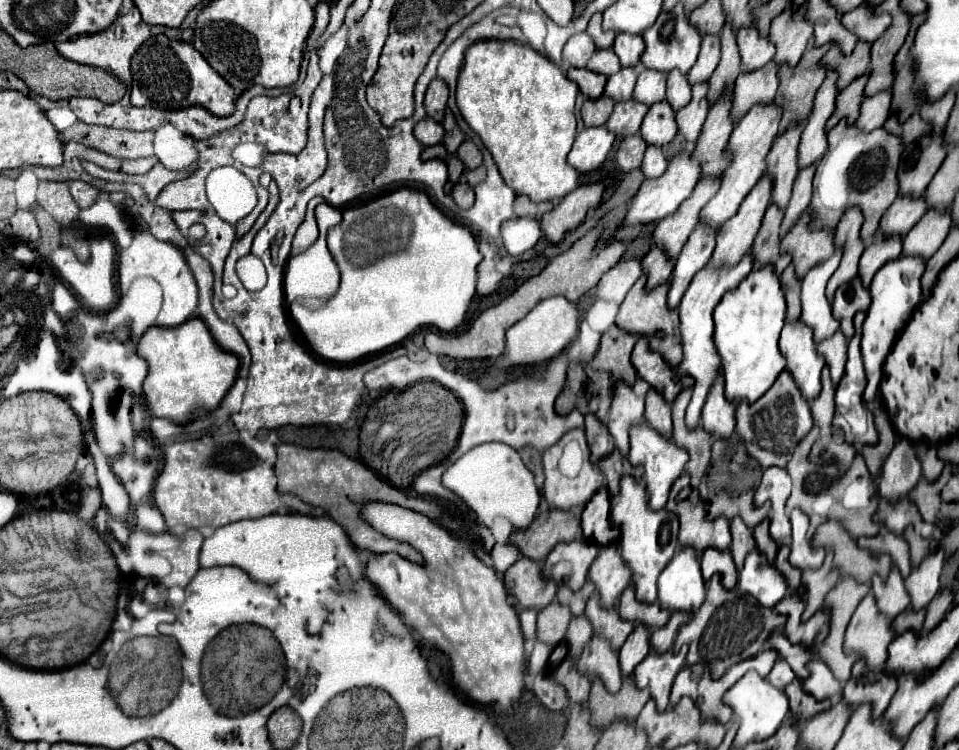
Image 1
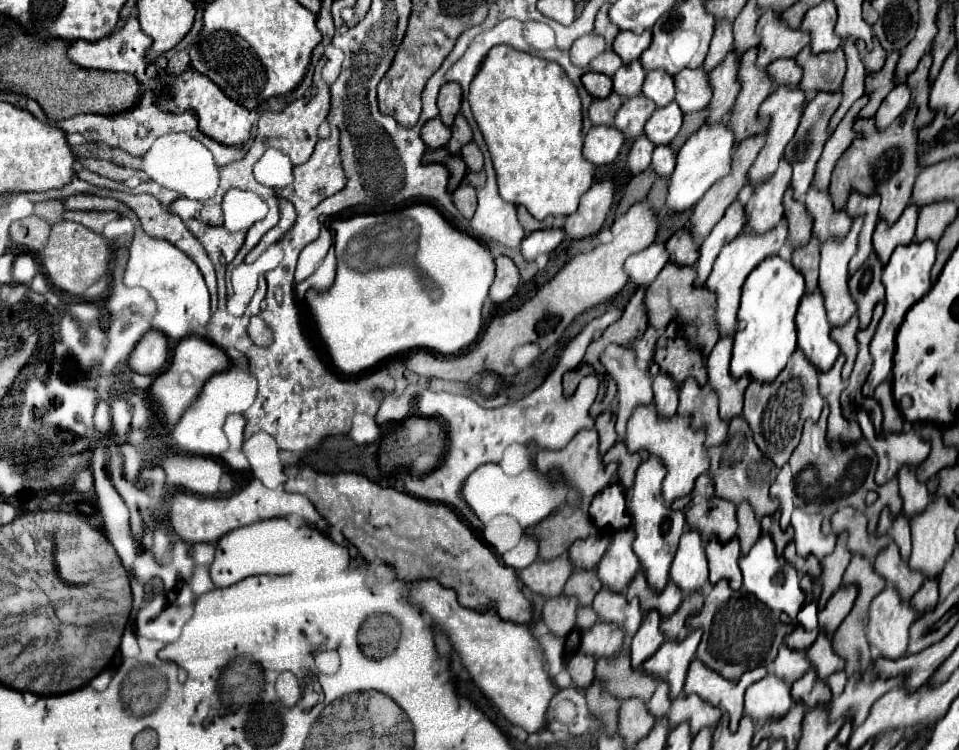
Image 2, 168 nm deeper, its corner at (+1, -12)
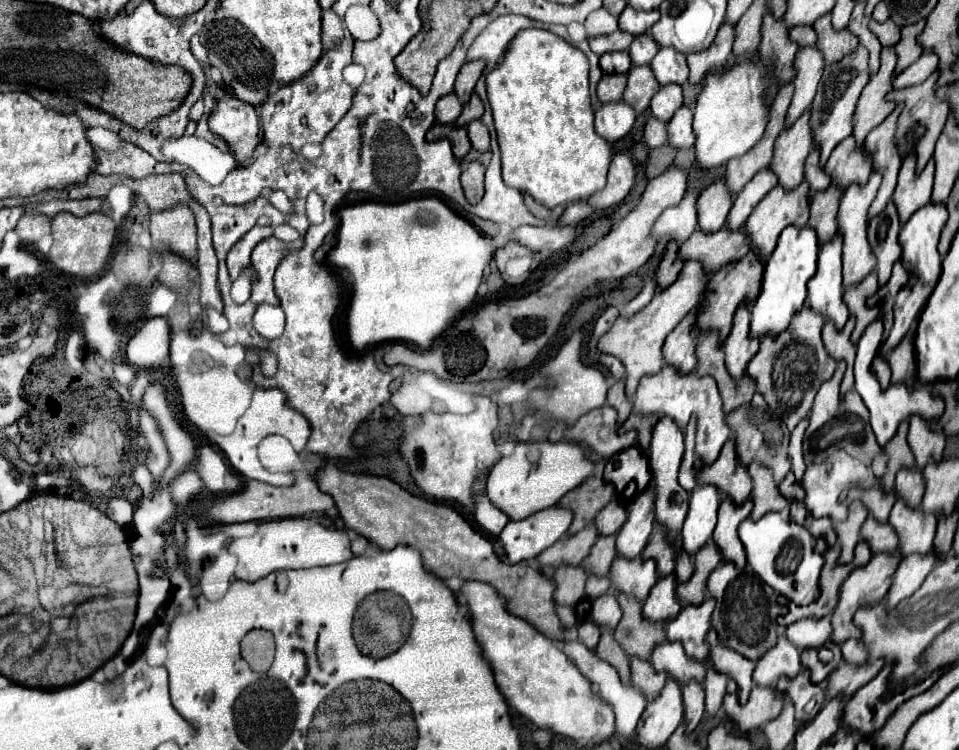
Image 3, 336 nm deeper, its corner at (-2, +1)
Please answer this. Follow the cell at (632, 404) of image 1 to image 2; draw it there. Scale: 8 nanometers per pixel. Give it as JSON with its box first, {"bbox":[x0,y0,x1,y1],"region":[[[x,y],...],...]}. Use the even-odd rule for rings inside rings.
{"bbox":[600,345,652,441],"region":[[[608,345],[600,361],[618,385],[616,433],[618,441],[624,441],[626,423],[634,409],[652,401],[652,377],[648,371],[636,367],[636,353],[620,345]]]}

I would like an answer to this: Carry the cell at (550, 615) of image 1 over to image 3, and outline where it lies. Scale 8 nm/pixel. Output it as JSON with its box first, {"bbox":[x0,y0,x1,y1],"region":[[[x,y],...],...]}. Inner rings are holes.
{"bbox":[553,564,587,606],"region":[[[561,564],[555,570],[553,576],[557,590],[555,590],[555,602],[559,606],[575,606],[583,596],[585,596],[585,580],[587,572],[581,566],[571,566],[571,564]]]}

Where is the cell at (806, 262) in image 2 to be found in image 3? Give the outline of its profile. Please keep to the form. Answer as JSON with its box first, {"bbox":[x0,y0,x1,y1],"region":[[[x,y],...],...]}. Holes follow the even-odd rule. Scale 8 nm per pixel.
{"bbox":[809,182,843,246],"region":[[[835,182],[827,190],[813,194],[809,226],[815,228],[819,246],[823,246],[823,242],[831,240],[837,234],[837,210],[841,198],[843,198],[843,188],[839,188]]]}

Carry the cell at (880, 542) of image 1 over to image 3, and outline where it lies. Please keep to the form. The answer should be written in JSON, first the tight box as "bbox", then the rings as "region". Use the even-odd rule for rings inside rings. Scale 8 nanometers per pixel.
{"bbox":[895,468,925,506],"region":[[[901,468],[897,472],[897,482],[895,482],[897,496],[905,498],[909,506],[919,506],[923,492],[925,492],[925,478],[921,474],[921,468]]]}

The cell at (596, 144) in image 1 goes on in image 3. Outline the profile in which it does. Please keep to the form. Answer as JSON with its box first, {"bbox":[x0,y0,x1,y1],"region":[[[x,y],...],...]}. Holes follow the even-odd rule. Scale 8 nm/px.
{"bbox":[595,100,637,142],"region":[[[623,100],[615,104],[603,104],[595,112],[595,130],[609,142],[615,142],[629,134],[629,130],[635,124],[635,116],[637,112]]]}

